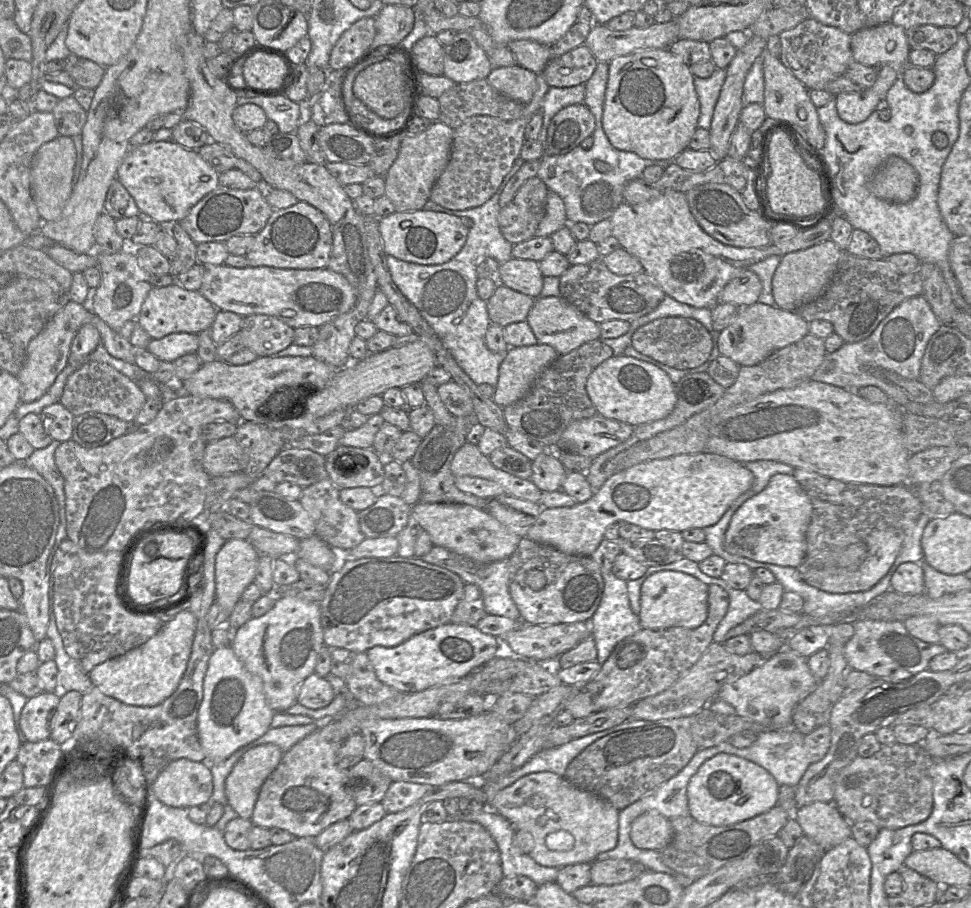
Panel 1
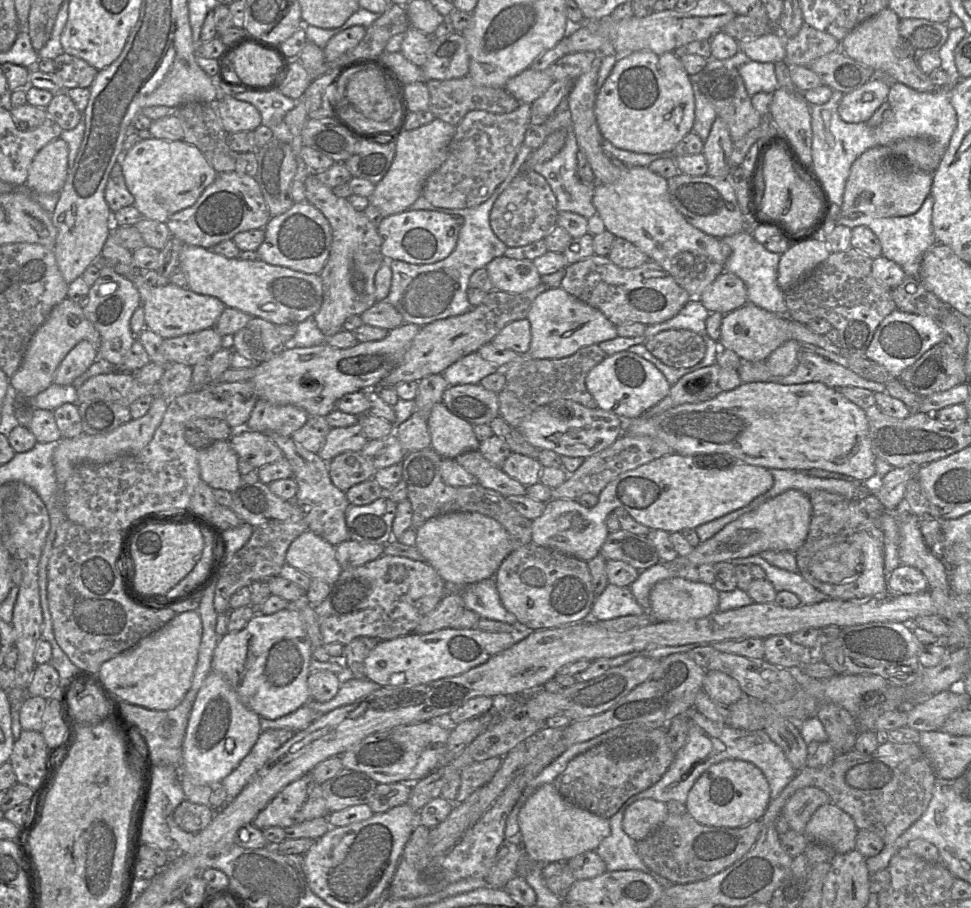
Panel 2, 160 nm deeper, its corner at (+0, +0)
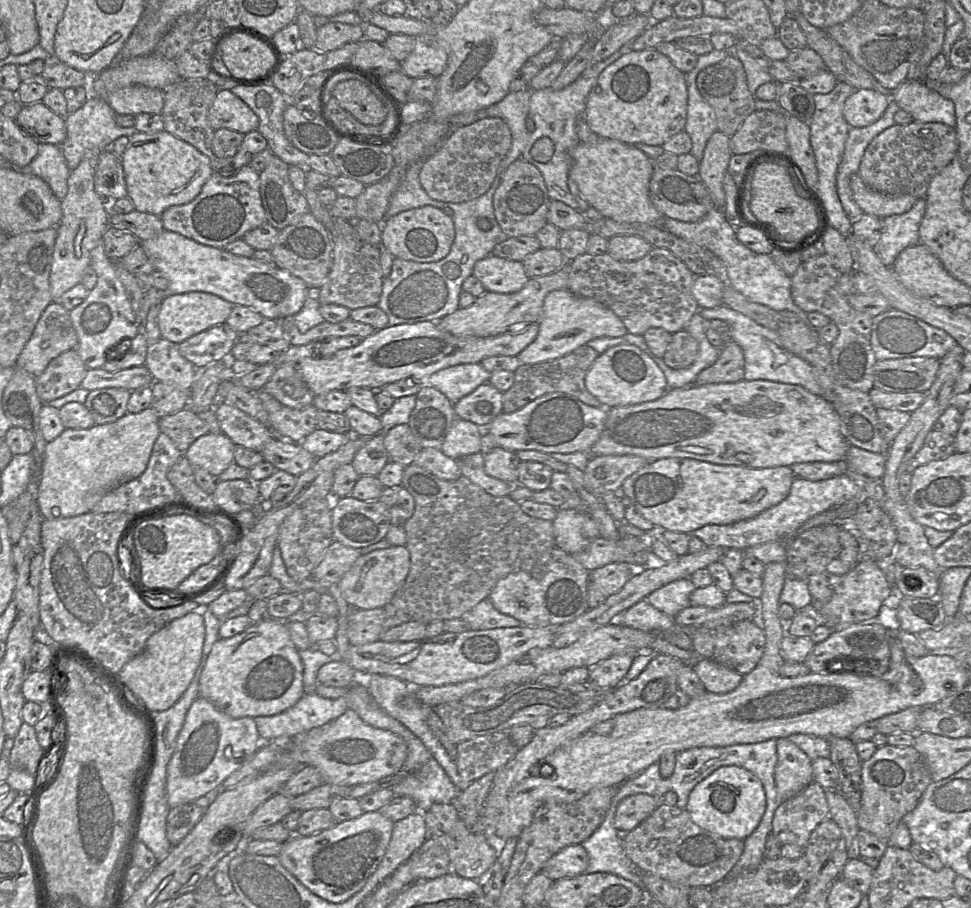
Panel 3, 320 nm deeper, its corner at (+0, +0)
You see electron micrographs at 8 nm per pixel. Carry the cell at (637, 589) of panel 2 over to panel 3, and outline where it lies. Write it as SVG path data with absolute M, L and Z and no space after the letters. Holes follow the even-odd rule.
M680 578L661 586L645 599L659 611L674 618L691 605L690 595L695 589L690 578Z

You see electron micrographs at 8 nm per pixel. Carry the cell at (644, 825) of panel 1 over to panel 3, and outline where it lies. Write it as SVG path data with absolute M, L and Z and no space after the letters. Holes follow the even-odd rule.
M635 794L624 798L617 806L615 827L623 835L641 824L658 806L662 798L647 794Z

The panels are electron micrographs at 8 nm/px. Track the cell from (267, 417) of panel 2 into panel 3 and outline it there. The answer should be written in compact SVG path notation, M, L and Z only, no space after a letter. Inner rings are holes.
M298 362L277 367L263 388L280 403L293 409L312 405L315 396L302 379Z

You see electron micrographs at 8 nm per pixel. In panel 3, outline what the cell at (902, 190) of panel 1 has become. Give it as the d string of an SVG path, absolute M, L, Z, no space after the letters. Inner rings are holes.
M859 173L853 174L850 186L854 201L864 213L884 218L908 212L918 199L909 194L890 195L869 188Z

